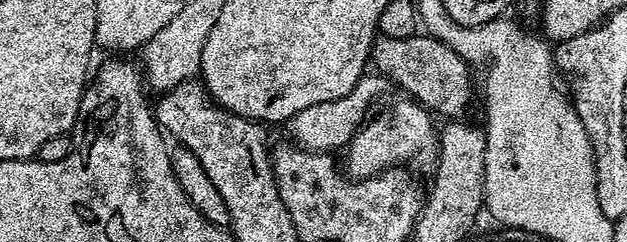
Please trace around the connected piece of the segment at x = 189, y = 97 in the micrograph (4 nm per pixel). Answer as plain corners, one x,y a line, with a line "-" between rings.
198,80
176,84
176,88
165,91
159,98
162,98
158,106
156,102
159,127
167,135
170,133
177,145
188,148
200,160
200,166
208,172
208,180
216,184
220,196
226,194
226,170
230,166
250,166
250,138
268,138
263,123
225,110

